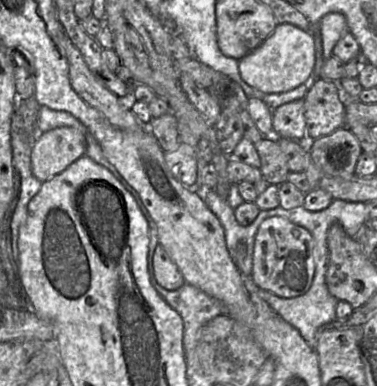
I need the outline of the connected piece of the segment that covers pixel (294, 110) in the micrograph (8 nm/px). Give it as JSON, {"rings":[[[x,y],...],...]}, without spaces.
{"rings":[[[295,100],[272,110],[273,135],[308,143],[314,139],[306,139],[306,121],[303,100]]]}

